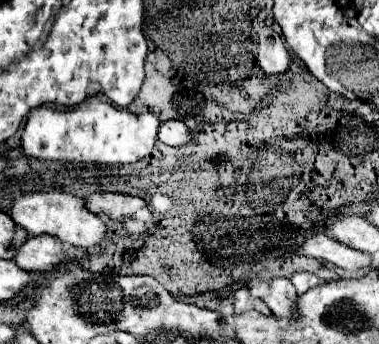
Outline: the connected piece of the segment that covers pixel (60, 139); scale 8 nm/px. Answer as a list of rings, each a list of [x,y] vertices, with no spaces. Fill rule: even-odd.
[[[87,97],[81,105],[61,111],[55,107],[37,107],[29,113],[31,117],[25,123],[21,145],[23,151],[39,159],[59,159],[59,161],[79,161],[79,163],[135,163],[147,157],[153,151],[157,141],[159,117],[155,113],[133,115],[129,111],[117,109],[113,105],[95,105],[95,97]]]

